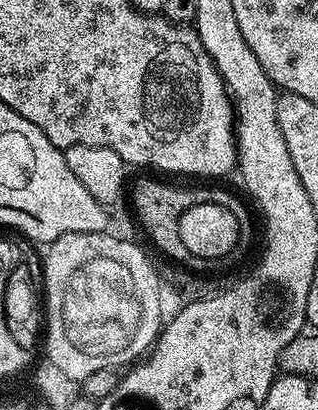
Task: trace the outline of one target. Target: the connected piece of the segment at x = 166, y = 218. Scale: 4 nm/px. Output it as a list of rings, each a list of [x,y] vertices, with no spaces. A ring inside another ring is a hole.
[[[141,178],[138,180],[137,183],[133,186],[133,214],[135,217],[137,217],[137,222],[139,225],[141,225],[141,230],[143,233],[146,234],[147,237],[149,237],[149,242],[151,245],[154,246],[155,249],[158,250],[159,253],[162,254],[165,258],[170,258],[171,261],[173,261],[173,264],[181,264],[177,262],[185,262],[190,261],[191,255],[187,252],[187,248],[183,248],[183,239],[179,236],[179,220],[183,216],[183,212],[187,212],[187,208],[191,208],[195,204],[219,204],[219,208],[227,208],[227,212],[235,212],[235,216],[238,220],[241,221],[242,224],[248,223],[249,218],[249,210],[247,207],[245,207],[246,199],[244,197],[236,198],[235,195],[232,194],[229,190],[216,190],[216,185],[213,184],[197,184],[201,186],[172,186],[169,182],[160,182],[157,178]]]

